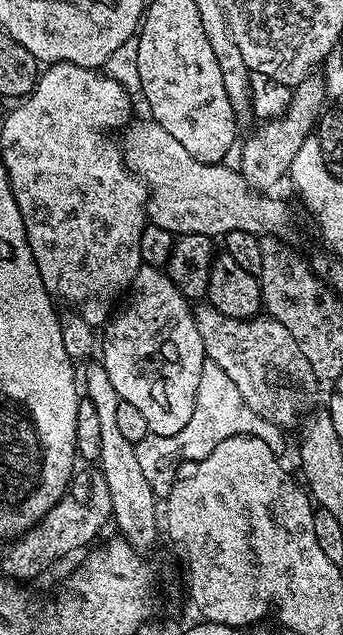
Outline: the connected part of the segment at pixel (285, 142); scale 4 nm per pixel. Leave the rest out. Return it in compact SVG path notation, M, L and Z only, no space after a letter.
M319 74L306 76L300 84L291 88L291 101L285 110L275 120L268 120L258 125L259 129L248 138L238 149L239 164L237 171L243 175L245 182L254 190L264 194L274 193L279 183L284 183L285 177L291 171L293 158L297 158L297 150L314 133L315 124L324 111L327 100L327 84Z

